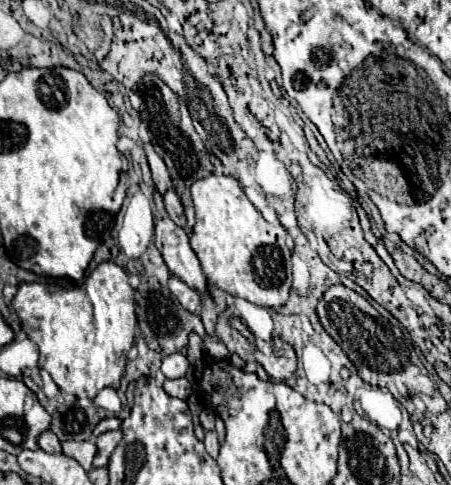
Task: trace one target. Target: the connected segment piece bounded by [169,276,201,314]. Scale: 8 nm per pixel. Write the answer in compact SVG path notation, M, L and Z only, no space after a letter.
M171 276L171 280L169 280L169 290L171 290L171 294L181 302L181 306L185 308L185 310L189 310L189 312L197 312L199 308L201 308L201 296L199 296L199 292L195 290L195 288L189 288L183 280L179 280L177 276Z

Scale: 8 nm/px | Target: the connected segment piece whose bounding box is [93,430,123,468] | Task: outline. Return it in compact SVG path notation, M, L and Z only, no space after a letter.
M113 430L113 432L105 432L97 438L97 456L93 460L93 468L97 466L107 466L109 462L109 456L111 452L115 450L115 446L119 444L119 440L123 438L123 434L119 430Z

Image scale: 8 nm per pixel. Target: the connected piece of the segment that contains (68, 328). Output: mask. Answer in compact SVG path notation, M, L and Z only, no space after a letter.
M101 262L85 278L85 290L77 284L23 282L19 284L19 292L11 306L17 312L25 334L39 346L39 368L51 374L61 392L77 398L83 398L87 392L87 398L93 400L101 388L119 388L127 352L135 342L137 320L133 294L135 290L129 286L125 268L113 262Z

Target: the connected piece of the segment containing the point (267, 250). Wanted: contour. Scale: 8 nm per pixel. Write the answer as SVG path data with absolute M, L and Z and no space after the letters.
M209 174L207 178L197 180L191 186L191 198L195 204L195 228L191 234L191 248L195 250L209 284L217 284L227 294L239 296L257 306L267 306L277 310L283 304L287 304L293 282L291 276L293 244L287 230L283 230L281 224L269 224L261 216L261 212L249 202L249 198L243 194L239 182L233 176Z

